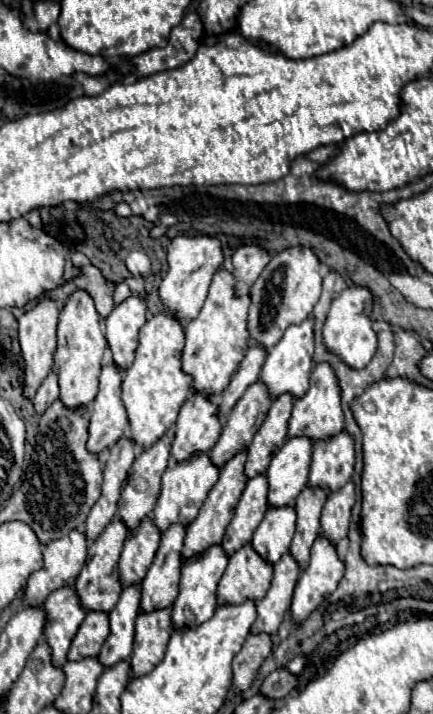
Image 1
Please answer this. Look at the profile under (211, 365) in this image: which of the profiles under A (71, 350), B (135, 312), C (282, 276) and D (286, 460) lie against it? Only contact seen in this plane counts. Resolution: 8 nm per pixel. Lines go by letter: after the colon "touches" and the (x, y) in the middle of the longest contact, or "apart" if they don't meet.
A: apart
B: apart
C: touches (246, 318)
D: apart

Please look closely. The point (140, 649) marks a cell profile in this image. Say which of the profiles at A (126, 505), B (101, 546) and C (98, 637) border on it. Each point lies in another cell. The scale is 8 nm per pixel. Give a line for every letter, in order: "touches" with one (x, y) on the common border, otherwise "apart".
A: apart
B: apart
C: apart

